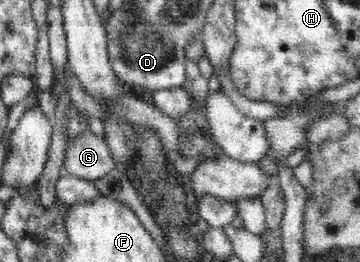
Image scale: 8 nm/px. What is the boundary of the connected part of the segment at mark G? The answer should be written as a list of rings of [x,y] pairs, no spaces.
[[[90,130],[82,136],[77,136],[66,147],[66,159],[62,170],[71,176],[93,182],[103,178],[114,168],[117,166],[113,162],[106,141]]]

